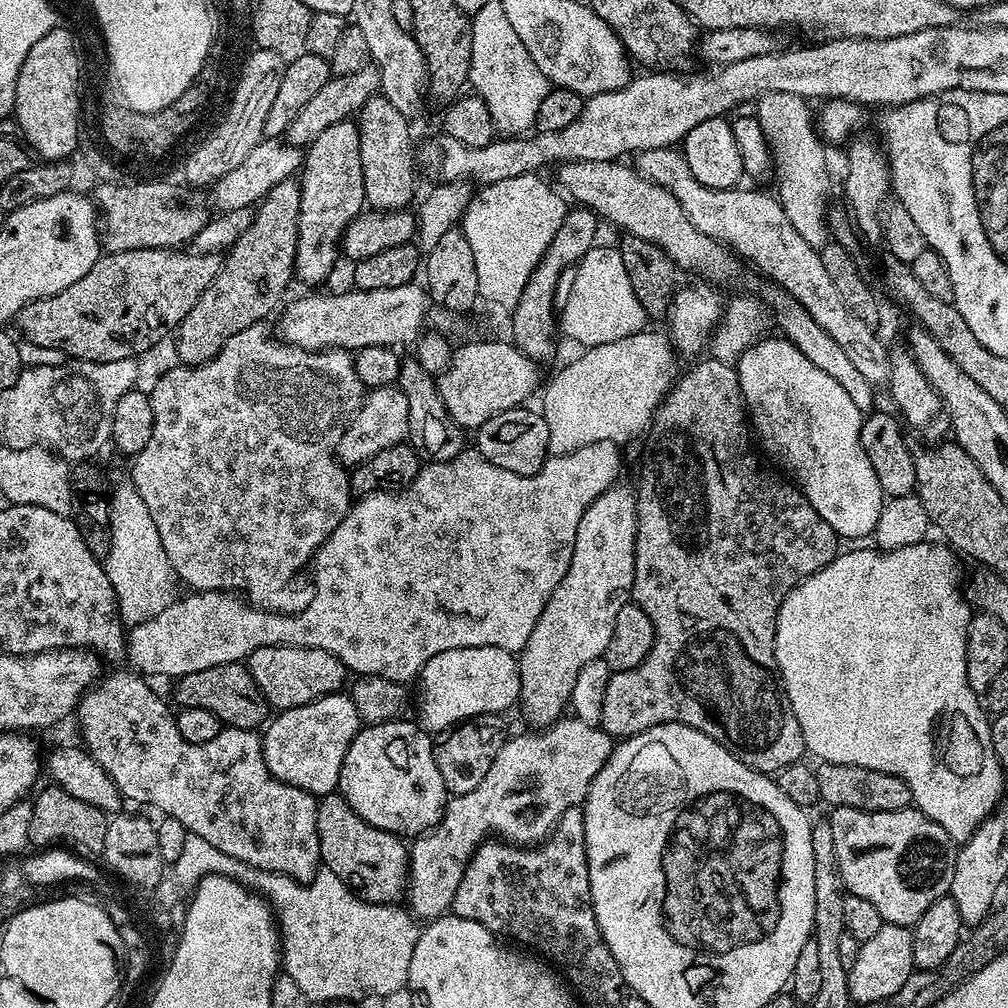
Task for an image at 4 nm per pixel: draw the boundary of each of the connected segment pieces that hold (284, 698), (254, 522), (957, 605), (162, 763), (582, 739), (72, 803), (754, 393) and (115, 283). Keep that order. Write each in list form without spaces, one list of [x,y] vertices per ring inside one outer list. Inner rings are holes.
[[[280,644],[277,648],[262,646],[262,650],[254,650],[254,654],[248,656],[246,666],[254,682],[258,682],[269,705],[276,710],[297,708],[323,696],[339,692],[345,687],[343,685],[344,676],[346,677],[344,664],[326,650],[299,648],[289,644]]]
[[[261,322],[234,334],[234,338],[230,338],[230,342],[226,342],[226,346],[222,346],[222,350],[218,350],[218,354],[210,358],[210,362],[175,366],[150,388],[154,434],[150,434],[150,442],[146,442],[144,449],[131,461],[130,482],[135,486],[142,502],[146,502],[146,510],[150,510],[154,526],[158,526],[162,550],[166,550],[166,558],[170,558],[170,566],[181,585],[189,584],[189,589],[197,592],[243,594],[248,603],[255,604],[265,612],[295,614],[301,612],[306,603],[305,597],[300,597],[299,590],[295,588],[296,575],[311,565],[317,550],[338,530],[354,503],[349,469],[340,463],[336,451],[342,442],[344,431],[364,402],[366,389],[356,373],[356,362],[351,351],[329,348],[323,352],[307,352],[305,348],[281,342],[268,326]]]
[[[932,543],[902,546],[902,550],[889,552],[882,552],[875,546],[856,546],[853,547],[856,548],[853,552],[841,551],[825,568],[792,588],[776,613],[776,670],[784,693],[788,695],[788,701],[794,710],[794,718],[798,718],[798,726],[802,726],[805,749],[809,753],[813,752],[817,761],[866,766],[870,770],[882,770],[886,774],[902,778],[906,786],[910,786],[913,805],[922,814],[938,822],[938,826],[942,826],[942,830],[950,834],[953,844],[959,846],[970,839],[980,823],[987,816],[991,816],[1003,801],[1000,799],[1004,796],[1006,772],[1000,767],[992,749],[989,713],[966,678],[966,642],[974,609],[962,587],[962,580],[960,584],[961,557],[947,543]]]
[[[132,670],[127,671],[112,672],[109,676],[107,673],[95,687],[84,693],[74,713],[74,720],[80,723],[80,736],[84,739],[82,741],[83,747],[96,759],[98,766],[102,766],[102,770],[106,770],[106,774],[110,774],[110,778],[114,778],[114,786],[118,786],[121,797],[125,801],[133,800],[136,804],[153,804],[160,811],[160,814],[172,816],[178,822],[182,822],[182,826],[189,834],[198,838],[206,838],[206,842],[218,846],[218,850],[222,850],[222,854],[230,854],[230,858],[238,858],[238,862],[246,862],[255,868],[286,874],[300,884],[312,883],[312,879],[316,877],[317,872],[322,867],[320,843],[318,842],[317,797],[311,796],[309,792],[302,790],[298,786],[290,786],[286,782],[274,778],[274,774],[270,774],[264,757],[264,741],[259,731],[250,728],[224,726],[221,727],[218,738],[210,738],[210,742],[202,742],[201,744],[186,742],[186,738],[182,738],[182,734],[178,734],[178,726],[176,725],[173,709],[168,709],[167,702],[148,685],[151,683],[143,675],[137,674]]]
[[[561,718],[543,730],[528,730],[525,736],[505,739],[502,750],[498,750],[494,762],[490,762],[490,770],[479,786],[470,790],[470,794],[452,796],[444,806],[440,823],[432,831],[411,841],[406,904],[412,916],[427,922],[451,909],[468,861],[489,837],[499,838],[513,846],[535,846],[547,840],[566,810],[583,805],[598,770],[606,766],[613,747],[613,737],[603,728],[575,718]]]
[[[55,786],[41,787],[35,793],[36,800],[31,801],[32,821],[30,822],[30,841],[40,850],[59,846],[74,852],[81,859],[96,862],[103,857],[106,846],[106,826],[109,817],[102,810],[81,802],[66,794],[66,790]]]
[[[783,338],[757,340],[741,354],[734,367],[740,377],[740,392],[744,395],[746,412],[755,435],[756,432],[760,435],[769,454],[795,481],[810,506],[818,510],[823,520],[830,522],[837,537],[856,540],[852,542],[863,541],[860,540],[863,536],[871,537],[878,526],[878,514],[882,514],[886,497],[870,460],[863,452],[860,441],[862,413],[858,406],[854,406],[850,394],[846,394],[846,390],[842,390],[842,386],[838,386],[838,382],[834,382],[826,370],[818,370],[818,366],[814,366],[814,362],[810,362],[810,358],[806,358],[798,346]]]
[[[128,250],[108,252],[101,255],[90,270],[90,274],[78,278],[74,286],[66,286],[53,296],[35,300],[27,304],[16,315],[15,323],[20,324],[19,335],[34,346],[49,348],[54,354],[65,352],[65,357],[73,360],[93,360],[94,362],[114,362],[115,360],[136,360],[143,352],[151,350],[155,344],[171,337],[176,329],[194,310],[194,302],[214,282],[220,273],[221,257],[214,253],[200,253],[195,250]]]

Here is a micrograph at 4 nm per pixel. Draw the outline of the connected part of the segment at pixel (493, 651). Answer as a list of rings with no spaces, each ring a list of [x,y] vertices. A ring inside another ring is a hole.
[[[470,646],[462,650],[446,650],[442,654],[434,654],[434,658],[426,662],[426,666],[418,677],[419,684],[420,717],[418,717],[418,723],[425,732],[439,734],[464,720],[472,720],[476,716],[504,714],[511,704],[513,707],[520,699],[520,665],[513,653],[498,650],[498,646]]]

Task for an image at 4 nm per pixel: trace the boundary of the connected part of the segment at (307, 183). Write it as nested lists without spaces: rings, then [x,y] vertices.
[[[352,120],[334,122],[334,126],[322,130],[315,142],[307,145],[298,183],[302,206],[298,210],[294,276],[304,284],[320,284],[336,268],[336,252],[338,256],[346,226],[366,208],[360,130]]]

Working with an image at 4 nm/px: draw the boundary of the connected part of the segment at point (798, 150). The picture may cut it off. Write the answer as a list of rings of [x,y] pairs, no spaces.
[[[771,92],[755,101],[754,114],[766,134],[768,148],[772,151],[775,179],[780,179],[778,199],[790,218],[790,226],[814,249],[823,249],[829,243],[828,230],[828,160],[824,157],[826,144],[818,135],[809,101],[798,94]]]

